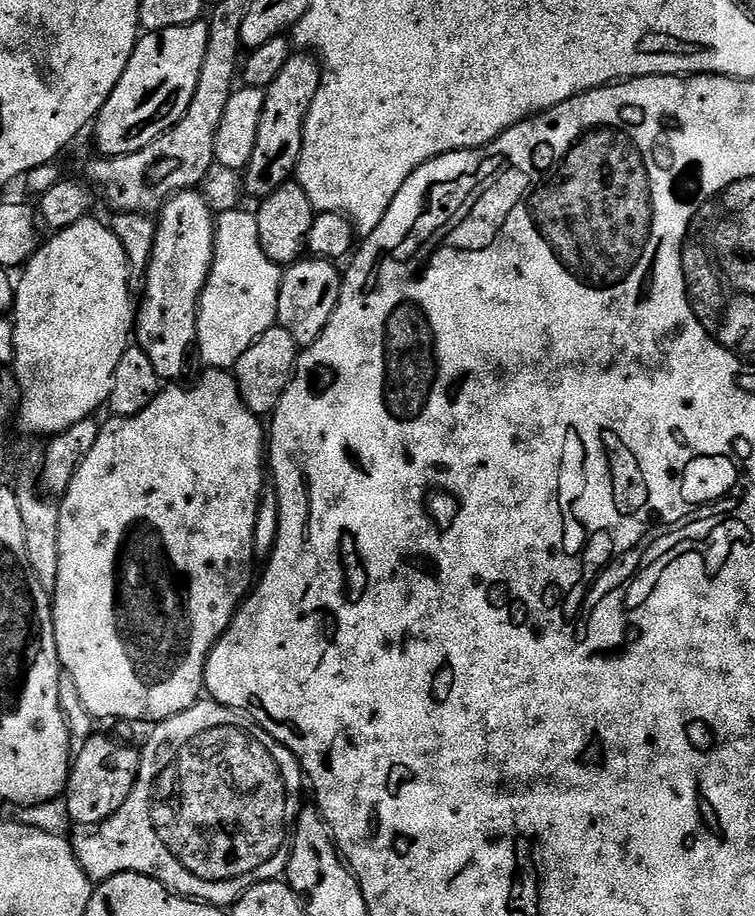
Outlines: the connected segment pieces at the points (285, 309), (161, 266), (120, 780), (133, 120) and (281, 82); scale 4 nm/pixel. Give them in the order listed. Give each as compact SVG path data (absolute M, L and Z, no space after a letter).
M301 258L295 264L287 265L283 269L280 277L276 324L285 328L296 339L297 345L307 346L320 337L326 322L330 322L330 314L334 314L334 306L338 302L338 294L340 293L341 279L341 269L333 261L319 258Z
M199 191L178 192L160 209L152 257L148 263L148 273L144 276L144 297L141 300L139 297L138 311L134 316L134 340L146 358L150 358L154 370L158 370L161 381L179 381L180 375L188 368L188 355L193 355L196 343L196 311L200 309L200 294L212 269L215 241L214 213Z
M92 736L84 745L79 745L68 770L68 816L76 826L95 826L110 818L130 798L130 790L136 785L136 775L140 769L140 752L132 749L131 743L120 738Z
M203 19L157 32L144 32L137 39L134 54L130 54L122 78L118 78L118 86L114 86L94 121L96 148L101 157L134 154L177 124L182 114L186 114L194 90L198 90L206 42L210 42L210 34Z
M300 50L293 54L282 66L278 78L270 82L264 94L262 118L258 122L258 134L250 162L242 172L242 188L255 198L269 196L278 186L289 183L296 175L296 167L302 154L304 141L304 123L314 94L318 94L320 85L320 62L315 55Z

